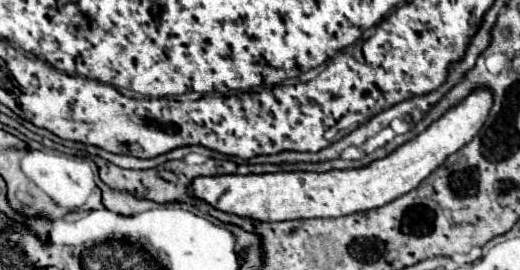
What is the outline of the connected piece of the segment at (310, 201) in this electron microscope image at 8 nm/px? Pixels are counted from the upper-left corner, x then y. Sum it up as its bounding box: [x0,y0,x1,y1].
[188,90,492,222]

